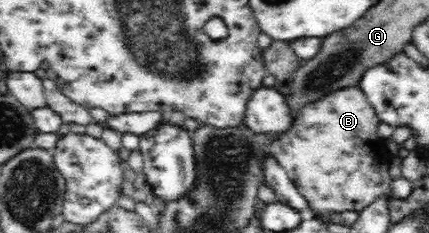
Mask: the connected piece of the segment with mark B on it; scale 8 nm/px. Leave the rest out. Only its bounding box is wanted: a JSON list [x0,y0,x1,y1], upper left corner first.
[270,86,393,213]

